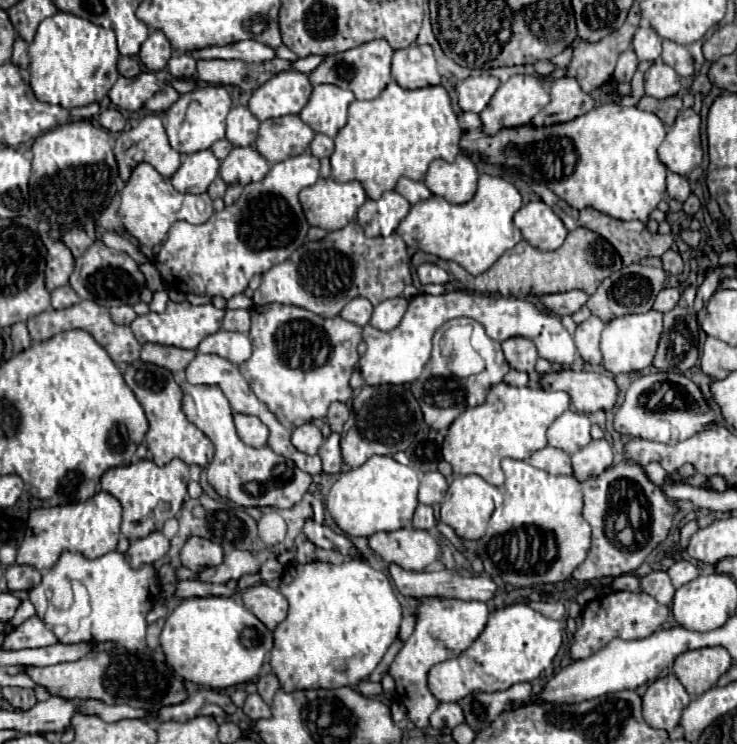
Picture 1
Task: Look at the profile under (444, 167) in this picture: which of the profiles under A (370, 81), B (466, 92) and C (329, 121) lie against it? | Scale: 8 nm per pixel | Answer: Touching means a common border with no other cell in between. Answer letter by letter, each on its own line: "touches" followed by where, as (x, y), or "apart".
A: apart
B: apart
C: apart

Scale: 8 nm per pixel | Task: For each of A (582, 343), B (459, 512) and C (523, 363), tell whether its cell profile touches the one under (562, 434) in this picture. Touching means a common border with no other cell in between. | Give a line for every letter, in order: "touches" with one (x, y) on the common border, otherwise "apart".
A: apart
B: apart
C: apart

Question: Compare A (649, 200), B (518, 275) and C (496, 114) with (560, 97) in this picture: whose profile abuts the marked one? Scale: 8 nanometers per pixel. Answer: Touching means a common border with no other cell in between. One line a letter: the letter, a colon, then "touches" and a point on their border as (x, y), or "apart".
A: touches (563, 121)
B: apart
C: touches (544, 106)

